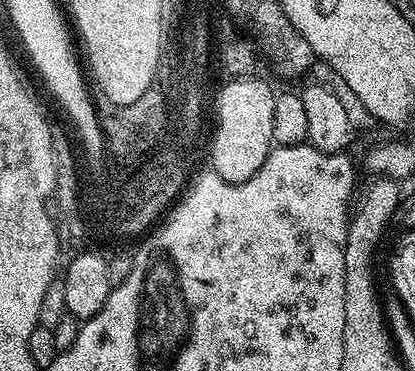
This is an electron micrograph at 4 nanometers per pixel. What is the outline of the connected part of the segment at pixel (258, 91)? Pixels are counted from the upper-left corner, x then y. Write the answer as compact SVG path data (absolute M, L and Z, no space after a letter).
M233 78L220 85L215 96L215 106L217 102L217 120L215 116L215 127L211 132L211 164L212 171L222 176L227 182L232 184L242 184L247 182L263 166L265 159L269 157L273 143L273 119L275 118L275 88L269 84L264 84L261 80L254 78Z

